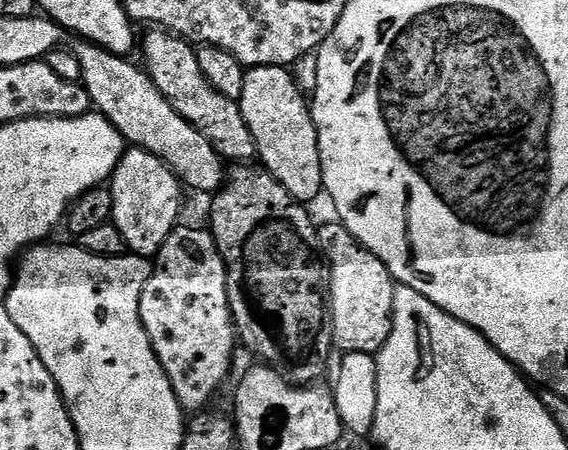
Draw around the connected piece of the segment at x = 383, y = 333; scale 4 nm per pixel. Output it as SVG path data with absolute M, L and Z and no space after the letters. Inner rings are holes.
M337 221L318 227L317 246L328 264L330 327L334 331L334 347L342 353L355 351L377 356L392 333L394 278L389 269Z

